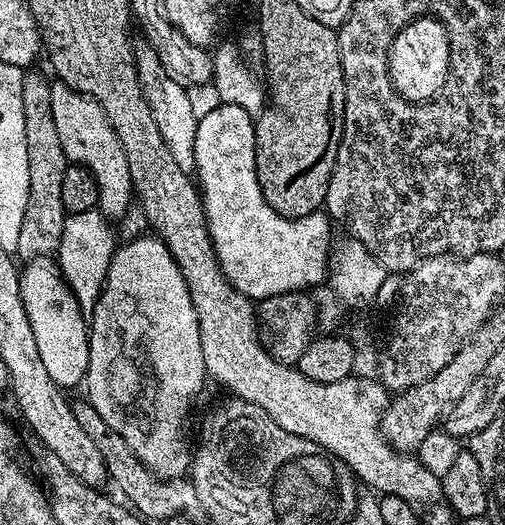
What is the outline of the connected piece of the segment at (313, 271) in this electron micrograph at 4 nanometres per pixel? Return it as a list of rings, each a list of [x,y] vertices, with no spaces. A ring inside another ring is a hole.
[[[221,103],[220,106],[205,111],[198,119],[198,127],[196,128],[196,164],[194,165],[194,174],[196,175],[196,185],[202,195],[202,203],[204,204],[204,212],[206,213],[206,223],[208,224],[208,232],[212,236],[212,244],[216,256],[220,260],[220,268],[224,272],[227,280],[234,285],[240,293],[251,300],[261,300],[271,298],[272,296],[280,296],[287,294],[293,290],[309,291],[311,288],[317,288],[323,285],[328,278],[328,267],[332,262],[332,239],[330,240],[330,226],[332,222],[325,213],[319,212],[309,214],[303,218],[285,218],[280,216],[268,204],[268,200],[264,200],[264,192],[260,188],[260,180],[256,176],[256,136],[254,135],[255,119],[248,116],[248,112],[244,112],[244,108],[236,108],[236,104]]]

